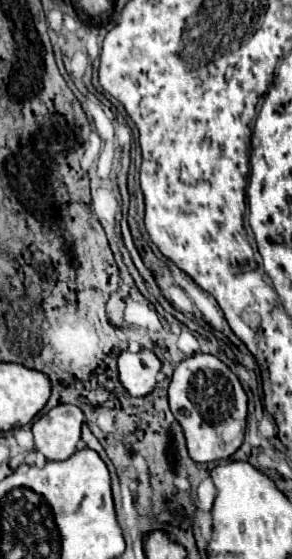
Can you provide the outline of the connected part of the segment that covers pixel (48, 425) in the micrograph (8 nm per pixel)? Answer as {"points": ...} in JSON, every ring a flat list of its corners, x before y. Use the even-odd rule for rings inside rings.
{"points":[[57,404,33,424,35,450,47,460,67,460,77,450,83,422,79,406]]}

